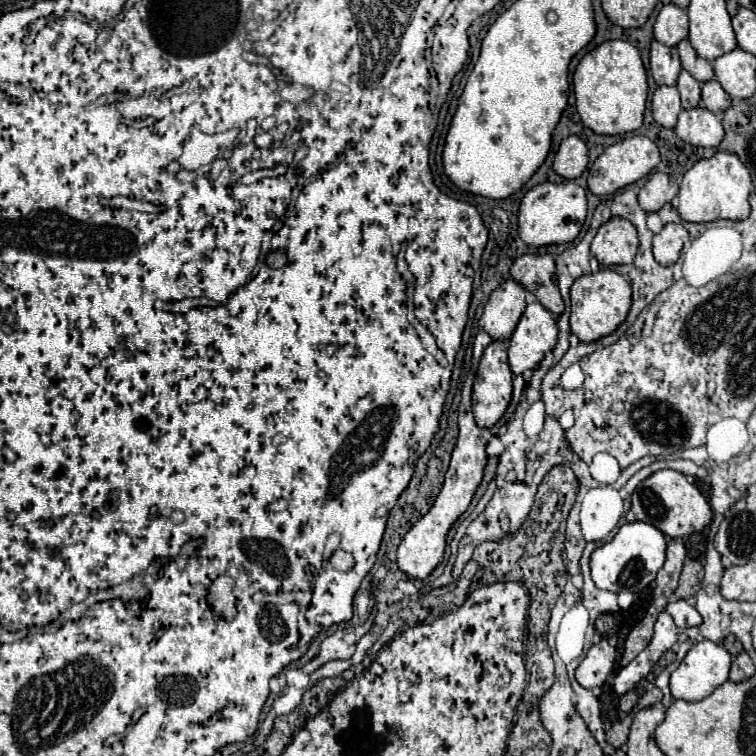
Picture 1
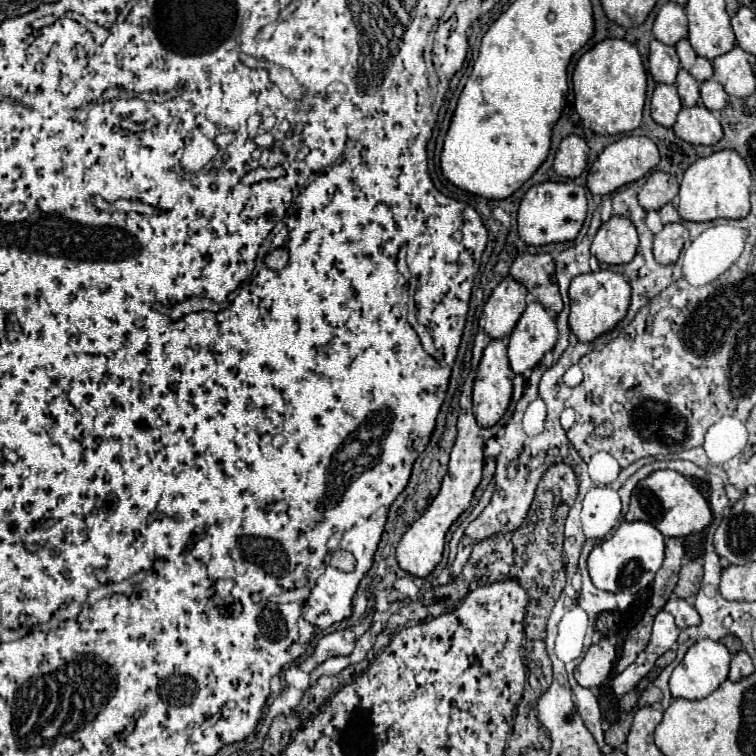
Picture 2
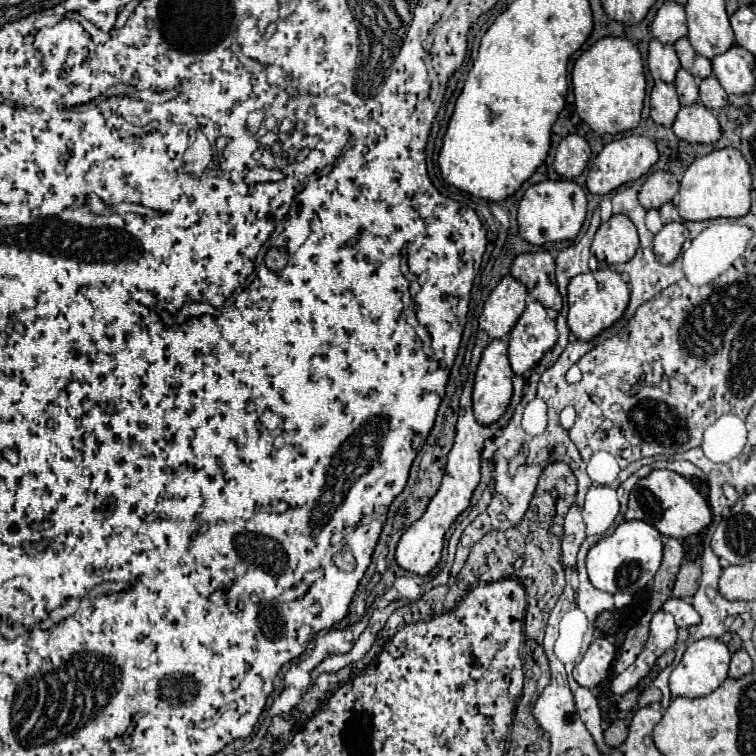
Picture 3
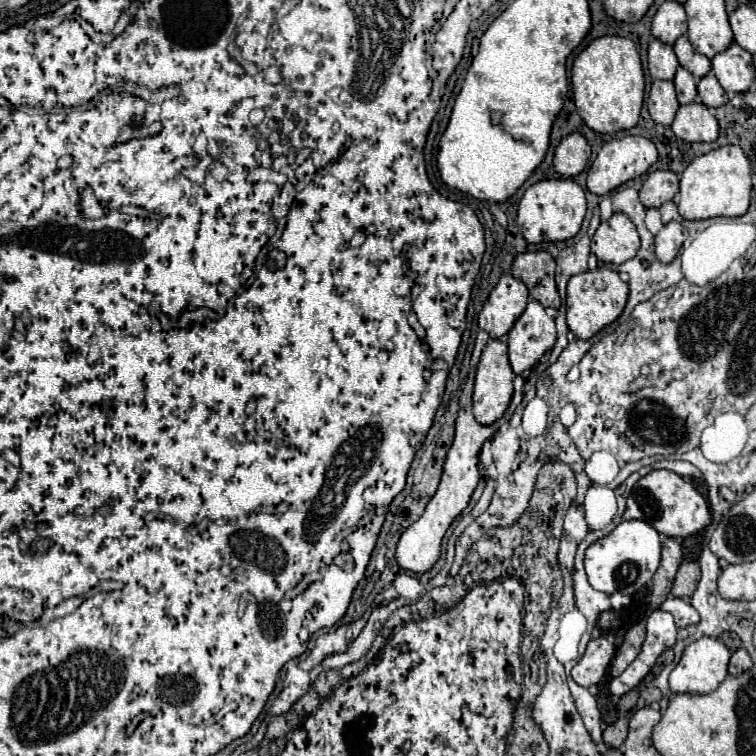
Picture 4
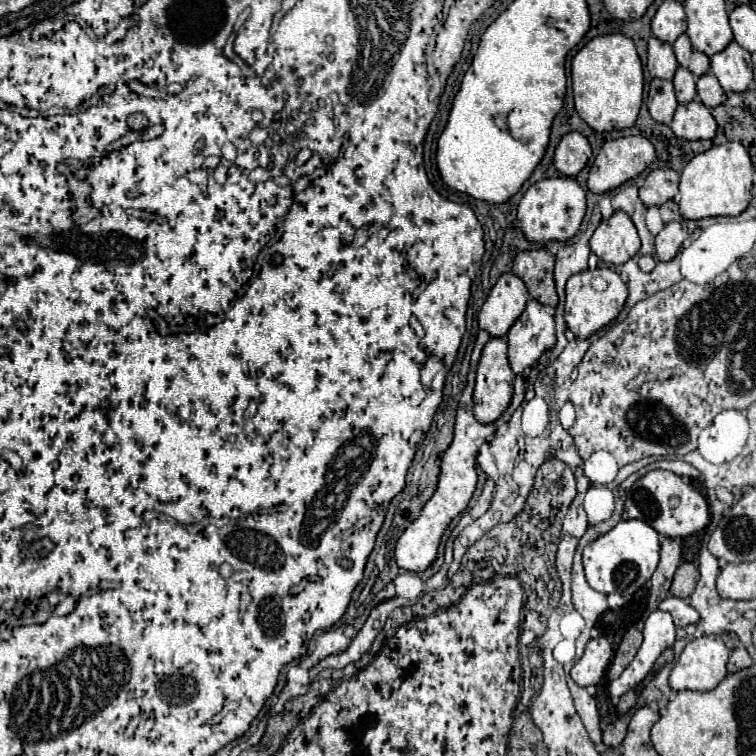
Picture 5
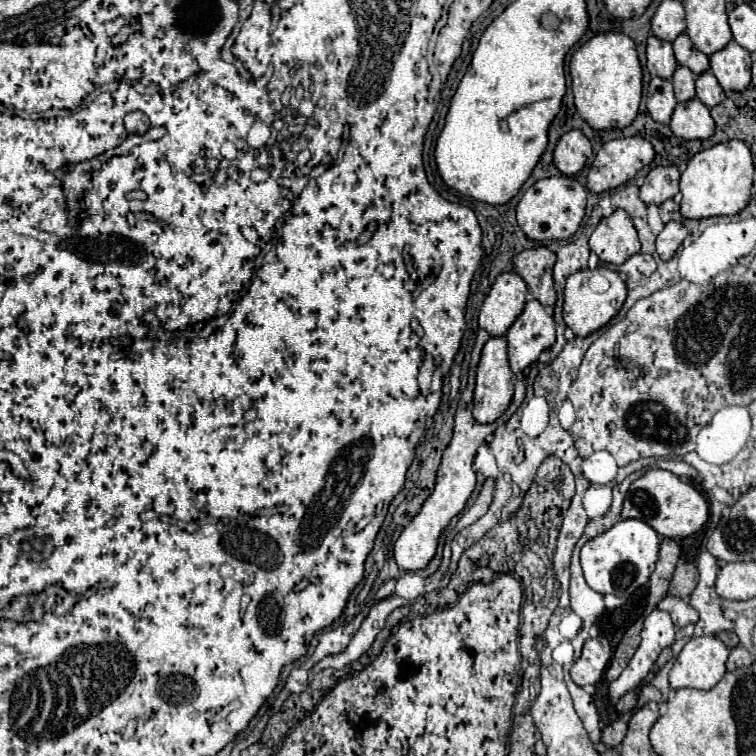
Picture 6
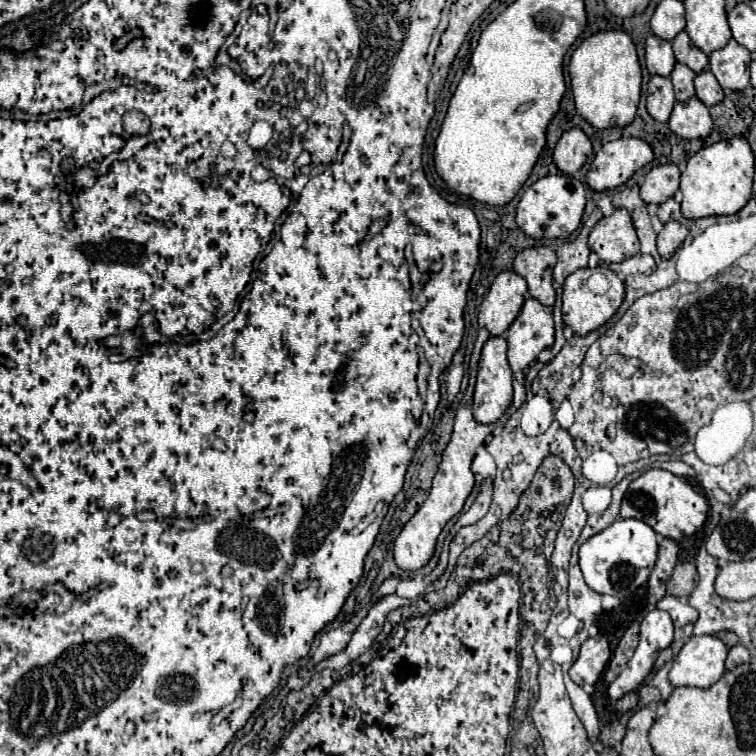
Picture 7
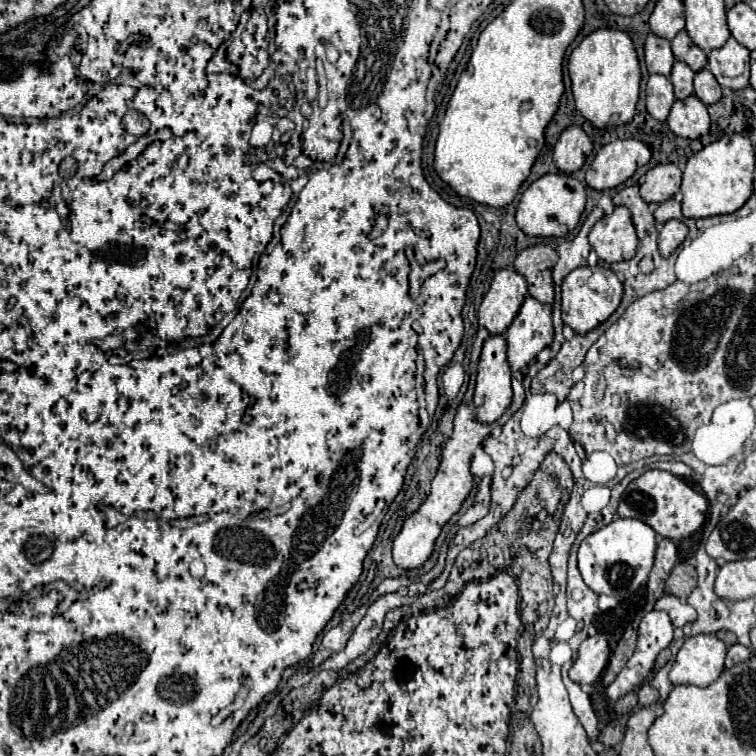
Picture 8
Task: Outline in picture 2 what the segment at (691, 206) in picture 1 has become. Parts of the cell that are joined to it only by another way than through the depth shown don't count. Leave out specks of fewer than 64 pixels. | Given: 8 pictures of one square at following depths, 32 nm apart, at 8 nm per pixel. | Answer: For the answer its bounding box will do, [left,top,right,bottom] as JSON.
[678,150,750,222]

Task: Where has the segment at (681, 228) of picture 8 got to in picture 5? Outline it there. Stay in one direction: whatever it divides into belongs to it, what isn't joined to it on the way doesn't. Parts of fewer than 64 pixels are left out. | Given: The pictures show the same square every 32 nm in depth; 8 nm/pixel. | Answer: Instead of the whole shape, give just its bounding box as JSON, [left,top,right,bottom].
[656,222,688,262]

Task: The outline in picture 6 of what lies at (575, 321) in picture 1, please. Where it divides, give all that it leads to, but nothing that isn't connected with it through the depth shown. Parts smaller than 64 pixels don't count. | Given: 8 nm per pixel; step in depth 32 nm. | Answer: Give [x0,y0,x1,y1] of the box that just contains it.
[564,266,626,338]

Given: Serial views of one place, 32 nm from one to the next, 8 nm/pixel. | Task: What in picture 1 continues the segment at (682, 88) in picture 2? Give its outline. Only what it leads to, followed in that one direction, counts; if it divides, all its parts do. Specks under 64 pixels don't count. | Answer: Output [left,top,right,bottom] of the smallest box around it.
[676,70,700,108]

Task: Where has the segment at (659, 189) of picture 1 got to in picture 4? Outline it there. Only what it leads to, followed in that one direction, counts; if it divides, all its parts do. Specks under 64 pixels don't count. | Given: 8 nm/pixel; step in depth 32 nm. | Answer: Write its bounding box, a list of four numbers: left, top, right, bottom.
[640,170,678,208]

